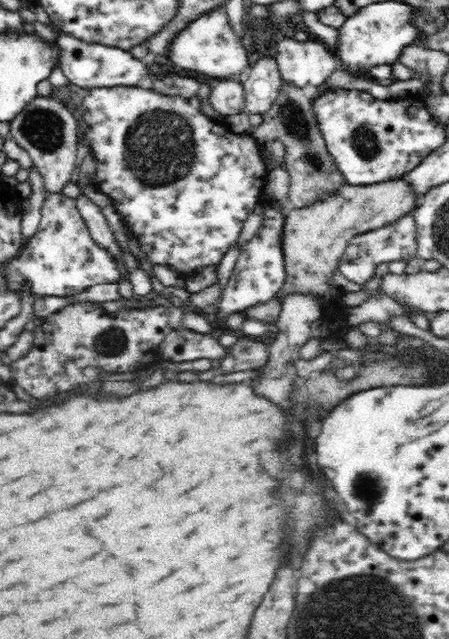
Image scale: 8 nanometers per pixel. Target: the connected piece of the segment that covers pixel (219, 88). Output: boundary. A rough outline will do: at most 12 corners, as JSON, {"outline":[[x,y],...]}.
{"outline":[[211,80],[209,106],[224,117],[244,108],[242,83]]}

